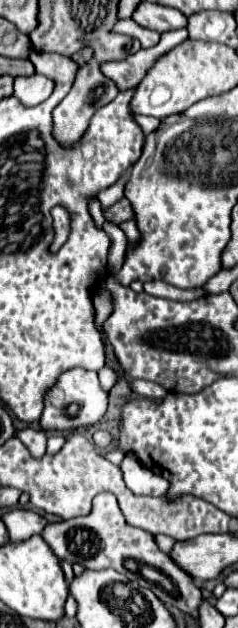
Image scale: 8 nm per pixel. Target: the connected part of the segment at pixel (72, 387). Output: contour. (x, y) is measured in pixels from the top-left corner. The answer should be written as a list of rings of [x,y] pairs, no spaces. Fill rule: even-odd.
[[[73,367],[73,369],[67,369],[63,375],[59,375],[55,385],[47,391],[43,405],[45,407],[41,415],[41,427],[55,429],[55,431],[67,431],[67,429],[77,429],[77,427],[99,423],[99,419],[107,411],[107,393],[103,393],[95,371]],[[55,393],[61,395],[61,399],[53,399]]]

